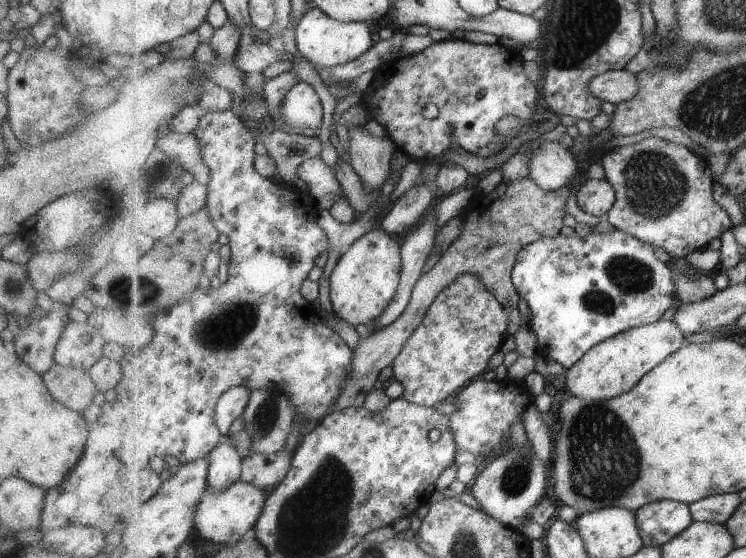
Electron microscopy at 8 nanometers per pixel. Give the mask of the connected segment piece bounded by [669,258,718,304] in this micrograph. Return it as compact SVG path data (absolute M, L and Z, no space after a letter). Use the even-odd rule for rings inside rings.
M672 258L669 262L672 271L675 272L675 286L679 294L678 303L697 303L709 296L716 294L717 286L715 286L715 279L711 276L702 276L699 280L688 279L690 273L681 272L679 268L675 268L675 259Z

